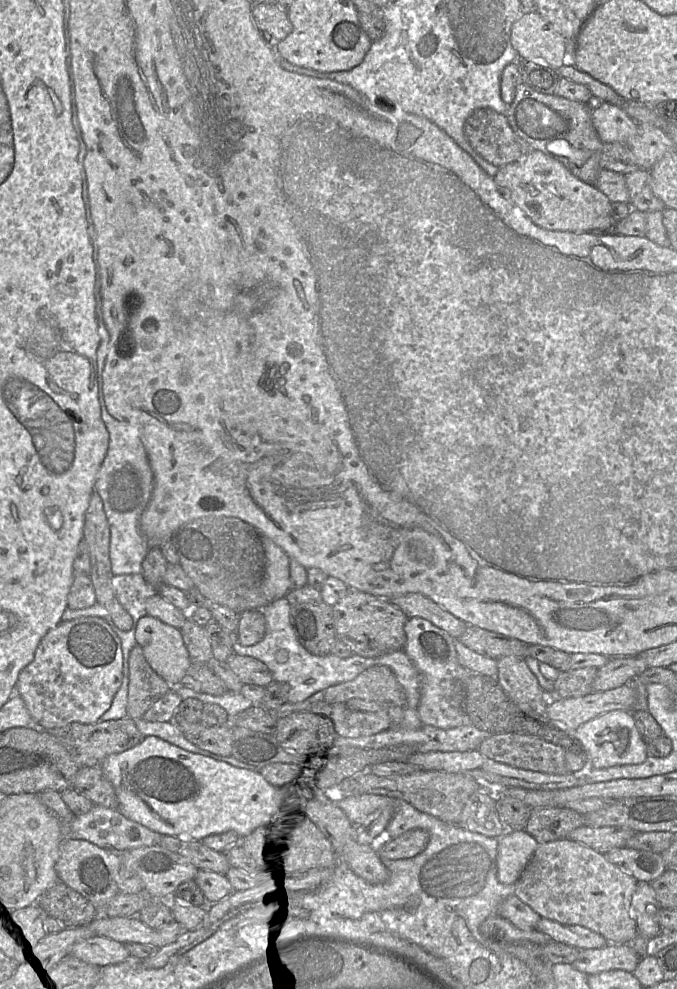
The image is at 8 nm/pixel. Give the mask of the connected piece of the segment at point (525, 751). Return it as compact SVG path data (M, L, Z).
M520 733L495 734L477 749L485 757L515 768L541 773L569 773L566 750L536 735Z

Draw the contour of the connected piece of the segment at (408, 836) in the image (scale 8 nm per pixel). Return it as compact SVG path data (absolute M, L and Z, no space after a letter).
M422 829L407 831L389 841L379 852L382 860L400 860L420 854L429 843L429 833Z

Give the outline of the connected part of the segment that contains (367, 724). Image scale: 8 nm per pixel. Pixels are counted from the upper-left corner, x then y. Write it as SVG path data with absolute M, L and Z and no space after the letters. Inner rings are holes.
M373 666L354 680L323 689L300 703L285 703L272 713L276 718L309 712L329 718L340 738L370 737L398 727L405 716L406 698L395 675L386 666Z

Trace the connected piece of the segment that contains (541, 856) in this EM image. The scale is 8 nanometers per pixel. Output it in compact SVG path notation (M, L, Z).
M564 838L537 847L515 883L514 894L541 917L586 927L602 935L610 944L633 944L638 937L632 914L632 897L637 883L632 875L609 862L603 853Z

